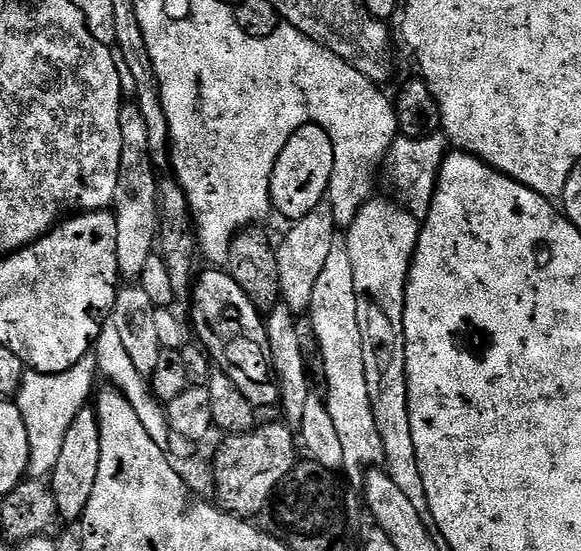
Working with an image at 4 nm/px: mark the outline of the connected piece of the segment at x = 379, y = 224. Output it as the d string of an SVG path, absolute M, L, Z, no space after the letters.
M372 198L364 204L346 228L345 240L347 243L349 261L352 262L354 271L355 293L360 300L369 302L375 306L375 315L379 319L388 319L389 322L398 324L403 319L403 304L405 302L406 288L411 273L411 264L415 257L415 249L419 246L420 220L410 214L405 206L398 202L390 203L387 199Z

